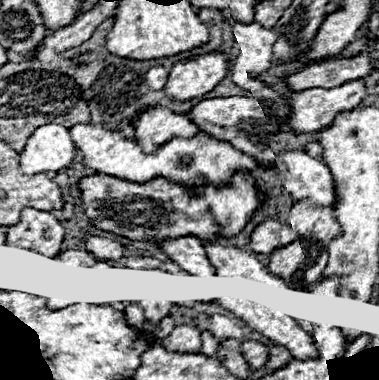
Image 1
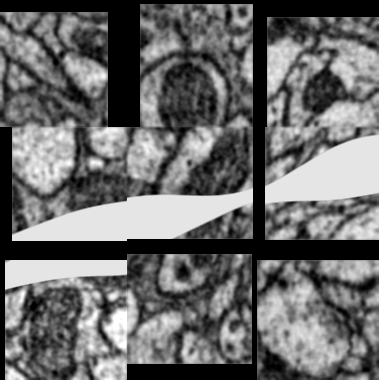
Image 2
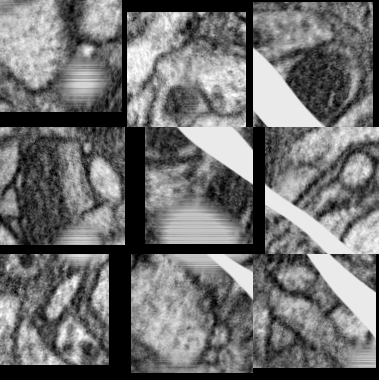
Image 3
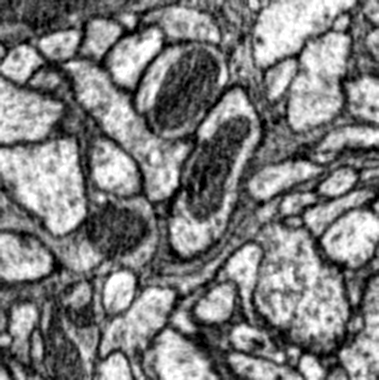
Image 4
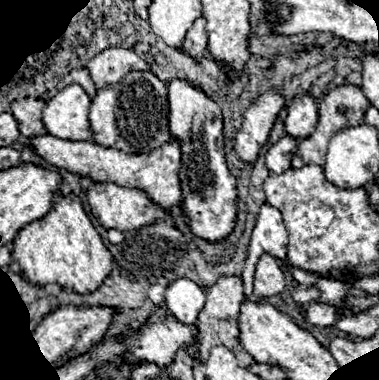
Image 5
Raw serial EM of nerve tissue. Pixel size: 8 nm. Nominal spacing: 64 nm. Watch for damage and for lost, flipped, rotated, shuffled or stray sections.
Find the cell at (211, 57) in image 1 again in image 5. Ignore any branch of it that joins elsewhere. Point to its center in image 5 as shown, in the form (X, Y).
(124, 210)

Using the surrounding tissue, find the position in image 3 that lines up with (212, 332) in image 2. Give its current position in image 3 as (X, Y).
(48, 331)

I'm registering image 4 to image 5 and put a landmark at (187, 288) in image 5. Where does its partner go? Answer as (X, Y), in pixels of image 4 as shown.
(131, 275)

